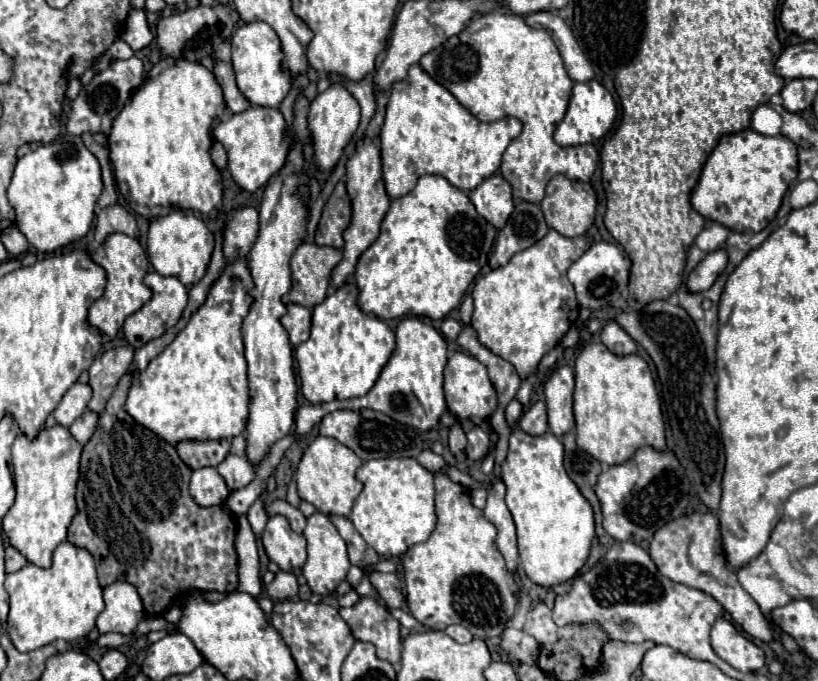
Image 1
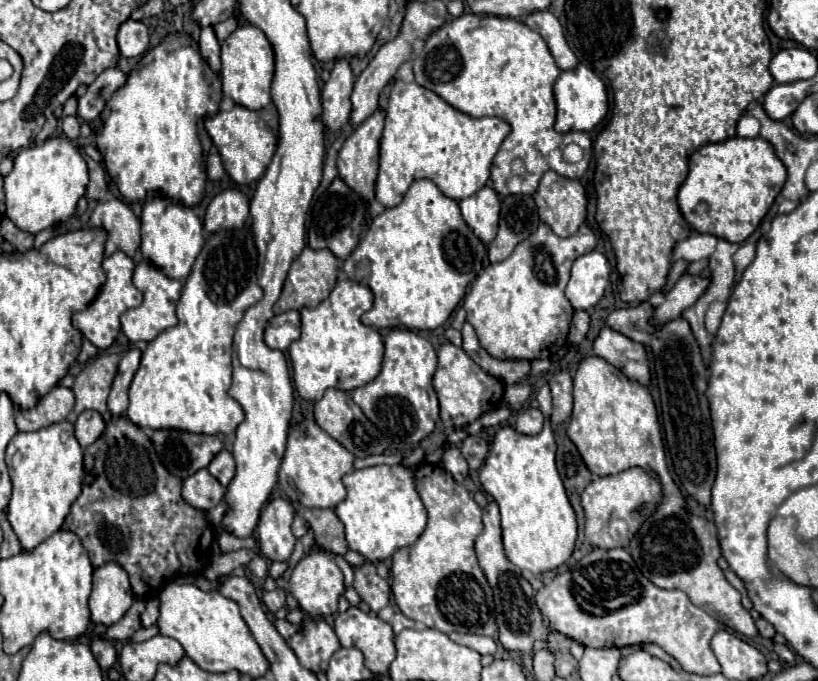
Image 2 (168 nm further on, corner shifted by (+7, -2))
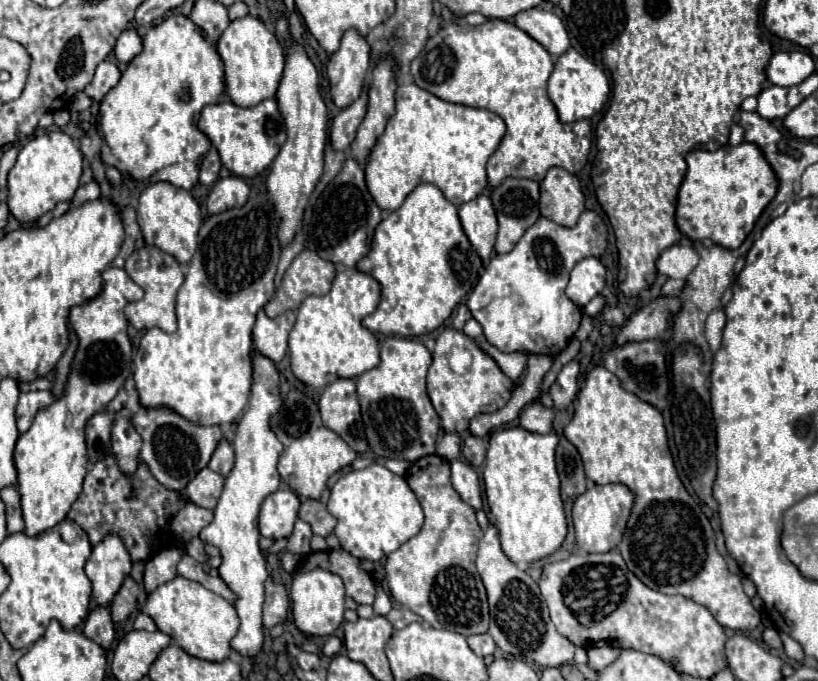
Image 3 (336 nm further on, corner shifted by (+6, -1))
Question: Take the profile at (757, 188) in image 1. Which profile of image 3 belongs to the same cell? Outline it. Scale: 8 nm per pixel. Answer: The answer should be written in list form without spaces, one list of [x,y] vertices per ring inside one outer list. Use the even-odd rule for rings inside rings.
[[[755,143],[725,145],[717,151],[689,151],[687,173],[679,189],[675,221],[691,241],[713,237],[713,243],[737,249],[751,233],[761,211],[775,197],[779,181],[769,161]]]

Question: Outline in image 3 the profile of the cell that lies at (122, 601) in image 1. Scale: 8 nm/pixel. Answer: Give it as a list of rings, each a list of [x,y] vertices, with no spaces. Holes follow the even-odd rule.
[[[107,535],[93,547],[85,565],[85,573],[93,583],[93,605],[109,607],[125,577],[129,577],[131,567],[129,553],[117,535]]]

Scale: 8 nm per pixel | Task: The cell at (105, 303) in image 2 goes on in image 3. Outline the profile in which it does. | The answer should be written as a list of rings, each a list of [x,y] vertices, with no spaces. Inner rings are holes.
[[[119,267],[105,269],[103,281],[105,281],[103,291],[95,299],[73,307],[69,313],[69,323],[79,337],[79,349],[77,349],[77,355],[73,361],[73,371],[69,375],[65,395],[61,399],[55,399],[53,405],[49,405],[47,409],[41,409],[41,413],[35,415],[29,431],[19,435],[17,445],[15,445],[13,459],[15,459],[15,469],[17,469],[17,491],[21,495],[25,533],[29,537],[35,537],[35,535],[55,527],[57,523],[61,523],[67,517],[71,505],[75,503],[75,499],[81,493],[81,485],[83,485],[87,465],[89,465],[89,457],[87,457],[87,449],[85,449],[85,433],[83,433],[85,421],[93,413],[105,409],[105,405],[115,397],[119,387],[125,383],[125,377],[129,371],[131,341],[127,335],[127,319],[123,315],[123,309],[127,303],[139,301],[143,297],[143,289],[131,281],[131,277],[127,275],[125,269],[119,269]]]

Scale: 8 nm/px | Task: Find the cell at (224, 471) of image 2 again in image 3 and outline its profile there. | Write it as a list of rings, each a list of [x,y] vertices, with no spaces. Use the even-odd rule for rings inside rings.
[[[223,439],[221,445],[217,445],[217,449],[215,449],[215,453],[213,453],[213,457],[211,457],[211,461],[209,461],[207,467],[213,469],[215,473],[221,473],[223,477],[227,477],[229,471],[233,469],[233,465],[235,465],[233,447],[229,445],[227,439]]]

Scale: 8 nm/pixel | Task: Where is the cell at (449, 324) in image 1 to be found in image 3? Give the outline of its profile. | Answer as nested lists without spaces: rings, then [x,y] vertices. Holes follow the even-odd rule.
[[[477,339],[475,341],[479,345],[479,349],[483,349],[489,357],[495,359],[495,363],[501,367],[501,371],[513,381],[513,383],[519,383],[519,377],[525,369],[525,363],[527,363],[527,355],[525,353],[503,353],[499,351],[497,347],[493,347],[489,341],[485,339]]]

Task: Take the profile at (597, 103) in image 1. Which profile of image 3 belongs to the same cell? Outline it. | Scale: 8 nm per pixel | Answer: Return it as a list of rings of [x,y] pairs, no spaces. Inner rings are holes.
[[[569,49],[567,53],[563,53],[557,59],[555,71],[549,77],[547,91],[559,113],[559,121],[573,123],[579,119],[591,119],[605,107],[605,103],[609,99],[609,81],[607,81],[607,75],[595,63],[587,61],[575,49]]]

